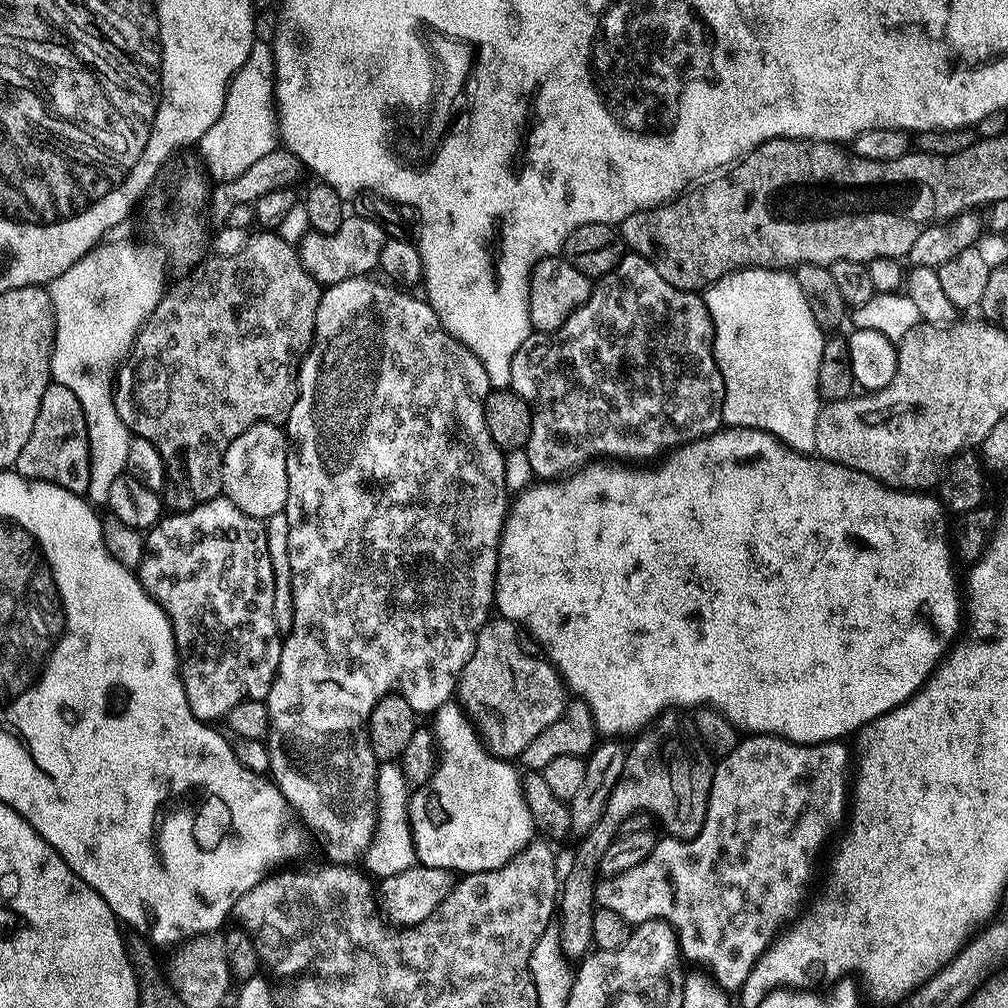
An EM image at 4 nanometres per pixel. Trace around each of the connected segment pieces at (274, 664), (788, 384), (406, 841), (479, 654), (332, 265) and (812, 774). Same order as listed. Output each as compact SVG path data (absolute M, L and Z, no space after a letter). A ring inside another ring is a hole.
M227 498L208 500L204 504L196 504L187 510L176 510L168 515L160 519L154 527L147 529L146 551L144 561L138 569L138 579L143 588L148 591L149 596L168 615L168 621L172 623L172 633L176 636L176 655L180 657L180 677L188 695L190 710L205 722L223 721L228 713L234 710L234 706L238 706L238 702L243 700L267 701L268 691L272 689L278 670L282 636L274 622L274 569L270 566L270 550L266 542L268 529L265 521L242 514L242 510L238 510L238 506L231 504Z
M737 268L734 272L727 272L707 288L703 289L704 305L708 307L708 314L712 319L712 353L716 359L716 370L722 374L724 383L723 423L730 428L754 428L762 432L769 432L777 440L788 445L789 448L805 454L811 453L816 446L816 419L822 407L820 387L818 386L818 370L822 362L822 354L826 343L825 329L818 326L814 314L810 314L810 306L806 302L806 294L802 294L802 283L791 271L779 268Z
M383 761L376 769L376 815L374 817L376 837L374 837L373 840L371 837L371 839L367 841L366 851L362 857L362 864L365 864L363 867L367 869L373 877L397 876L397 878L400 878L403 877L406 869L413 867L413 865L417 863L416 847L412 841L412 827L410 826L410 818L408 817L409 799L410 789L404 777L403 765L395 761Z
M503 618L489 619L476 636L476 645L462 670L458 685L459 703L468 713L468 719L476 725L485 748L493 756L509 762L519 758L522 750L526 750L526 746L530 746L530 742L534 742L534 738L538 738L542 730L558 722L570 699L570 693L564 681L561 680L555 664L543 655L531 656L520 641L519 631L521 632L521 629L513 621Z
M353 214L342 222L342 226L334 234L322 235L321 232L308 231L298 245L300 261L309 274L314 277L321 286L337 284L346 278L355 276L367 276L380 263L382 246L386 237L384 231L366 217Z
M752 734L741 739L734 750L719 757L718 763L712 769L712 783L707 785L706 792L708 792L708 809L704 812L704 825L701 826L700 833L693 840L657 839L654 850L648 855L646 863L641 862L638 866L630 866L616 876L609 876L599 881L601 884L598 884L598 904L606 910L614 910L614 914L630 926L644 924L648 920L666 922L668 927L676 933L676 943L681 957L687 963L689 960L692 964L701 964L699 966L701 969L710 970L710 976L717 987L728 994L736 994L746 982L750 970L756 965L760 955L772 945L773 940L777 939L781 929L797 919L795 918L796 911L799 910L800 903L803 902L804 895L807 894L808 887L812 884L812 871L816 868L816 855L819 854L820 847L823 846L824 840L831 838L832 831L840 823L840 827L845 823L846 801L850 796L848 748L840 740L828 740L824 744L795 744L780 736Z

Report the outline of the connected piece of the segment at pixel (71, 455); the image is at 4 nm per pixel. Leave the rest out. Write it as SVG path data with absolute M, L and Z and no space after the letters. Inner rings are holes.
M52 382L42 394L34 430L30 430L30 438L26 438L14 468L28 480L41 480L77 494L87 493L90 470L84 411L66 386Z

